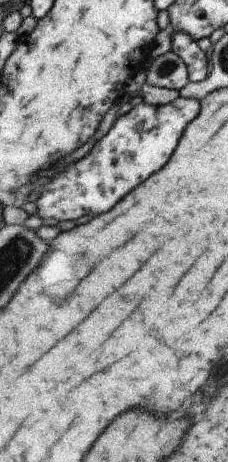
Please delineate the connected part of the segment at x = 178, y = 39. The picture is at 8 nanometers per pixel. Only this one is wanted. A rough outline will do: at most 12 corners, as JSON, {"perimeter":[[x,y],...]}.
{"perimeter":[[174,32],[171,51],[187,69],[190,83],[202,81],[209,61],[188,35]]}

